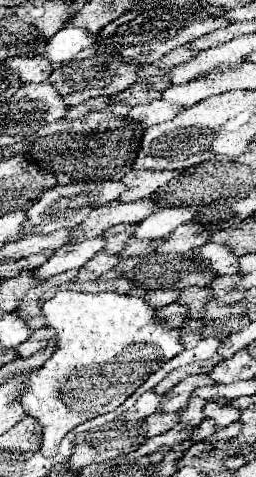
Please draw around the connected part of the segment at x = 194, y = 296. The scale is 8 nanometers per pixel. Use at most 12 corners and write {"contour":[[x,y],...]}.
{"contour":[[207,287],[181,291],[179,303],[201,319],[213,293]]}

